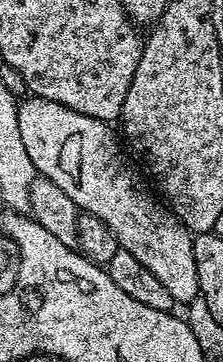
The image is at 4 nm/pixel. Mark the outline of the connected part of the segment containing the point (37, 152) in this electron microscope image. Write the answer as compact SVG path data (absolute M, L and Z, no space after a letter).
M26 97L26 100L23 98L19 102L18 120L20 137L24 140L24 150L28 152L28 157L32 157L32 165L41 178L50 179L56 185L60 185L60 189L64 189L64 193L72 197L79 212L100 217L100 221L104 221L104 225L112 229L119 248L132 253L132 257L136 257L140 265L148 265L148 269L152 269L152 273L156 273L158 280L164 284L164 289L172 293L175 304L188 305L193 299L199 298L194 235L174 216L173 211L167 209L153 194L150 196L142 188L137 173L130 168L130 163L126 160L127 152L116 131L114 136L114 131L110 128L113 126L109 122L96 117L84 117L84 113L76 113L56 101L37 97Z

